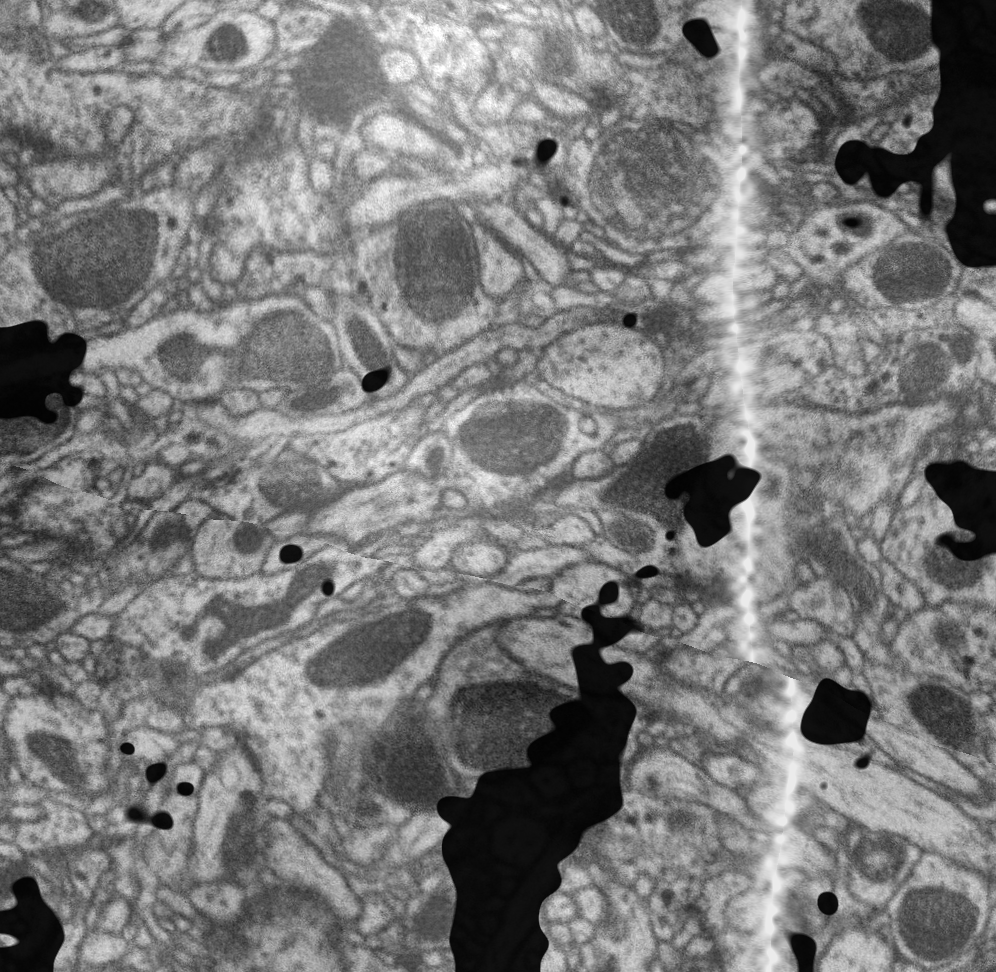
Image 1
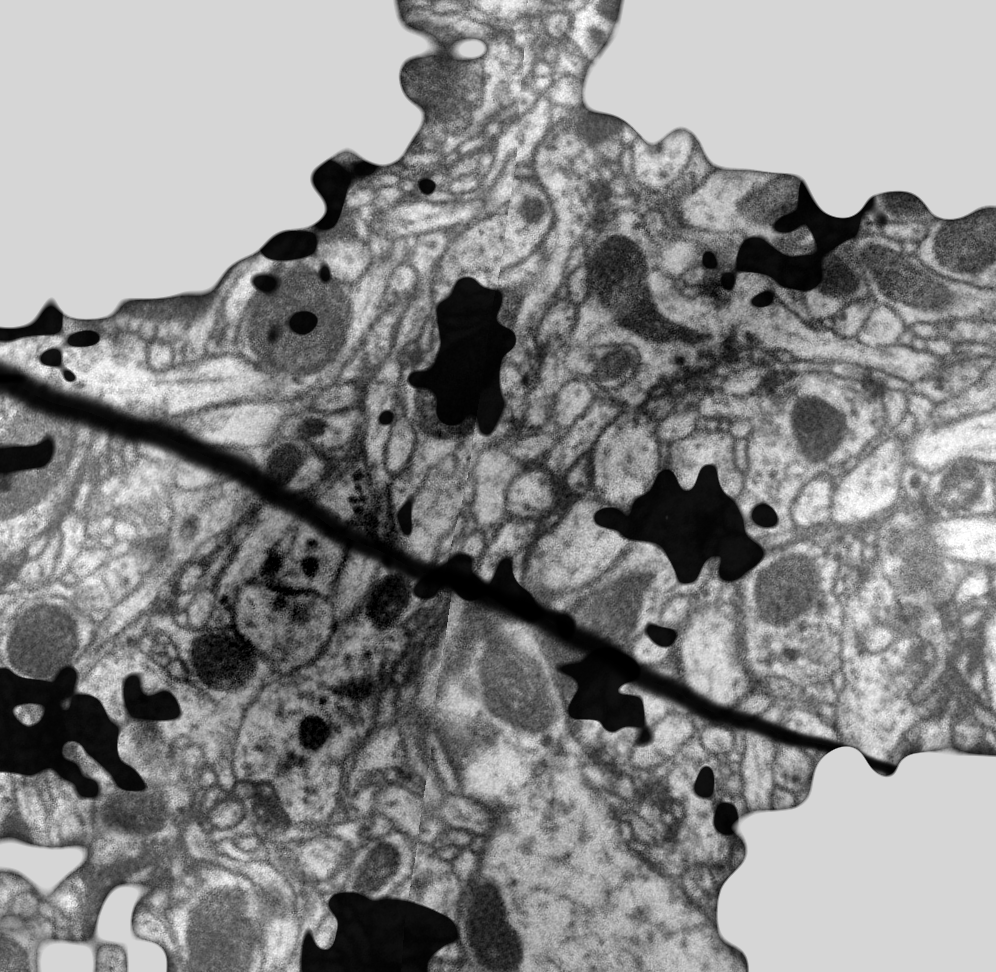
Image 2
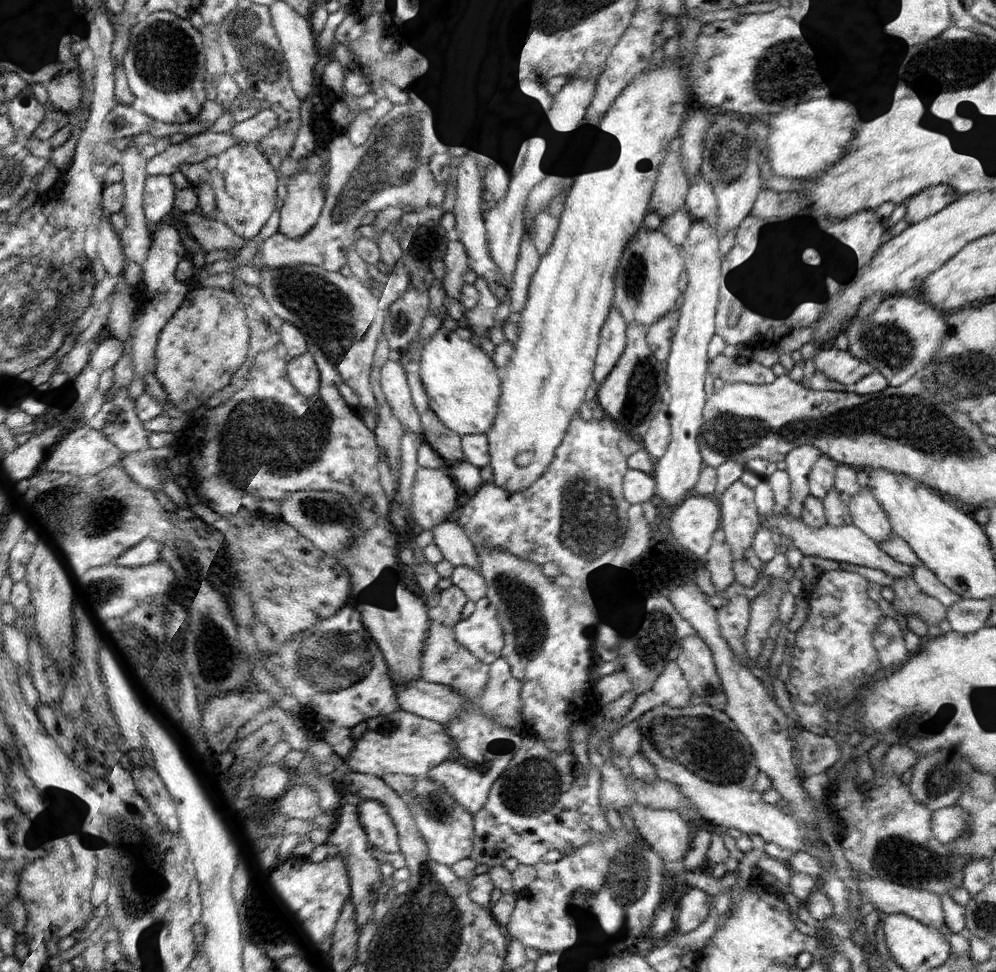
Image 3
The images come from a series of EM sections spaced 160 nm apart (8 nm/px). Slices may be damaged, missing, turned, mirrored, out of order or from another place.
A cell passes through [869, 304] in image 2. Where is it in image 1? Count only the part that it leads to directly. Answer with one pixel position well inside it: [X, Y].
[808, 633]

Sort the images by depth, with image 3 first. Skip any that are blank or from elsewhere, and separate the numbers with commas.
3, 1, 2

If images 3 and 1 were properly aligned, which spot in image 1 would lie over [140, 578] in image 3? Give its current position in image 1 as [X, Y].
[372, 360]

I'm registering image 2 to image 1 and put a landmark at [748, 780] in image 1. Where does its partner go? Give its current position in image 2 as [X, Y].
[806, 505]

